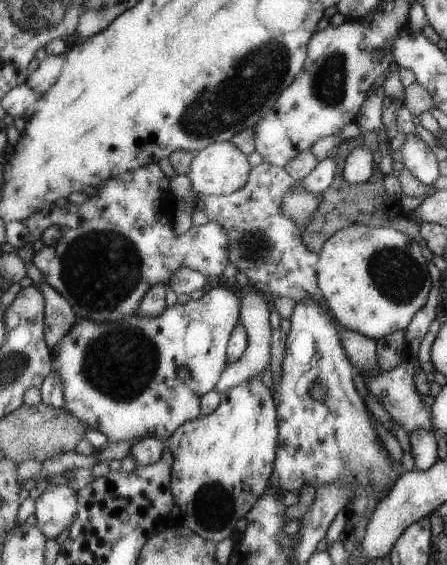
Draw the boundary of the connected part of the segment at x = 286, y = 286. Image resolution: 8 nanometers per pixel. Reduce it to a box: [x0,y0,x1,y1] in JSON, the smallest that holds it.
[195,162,328,308]

